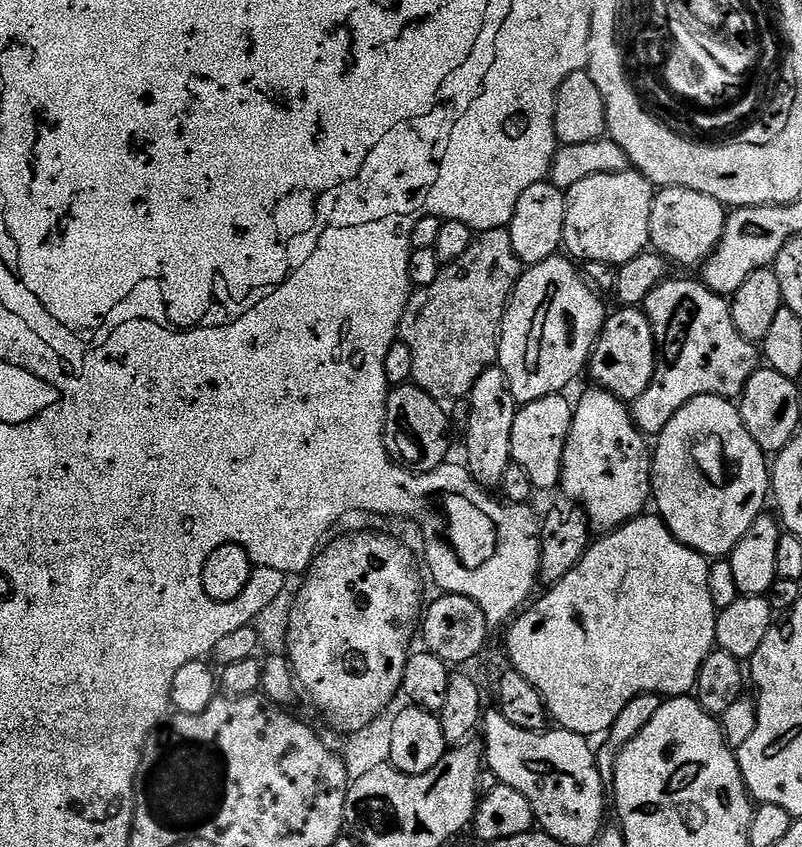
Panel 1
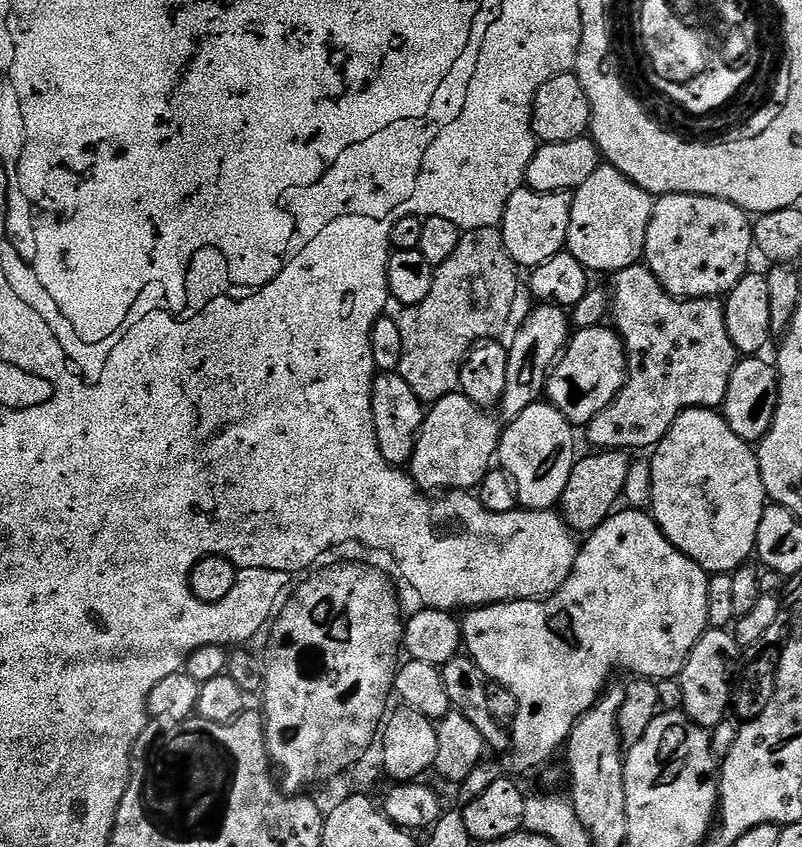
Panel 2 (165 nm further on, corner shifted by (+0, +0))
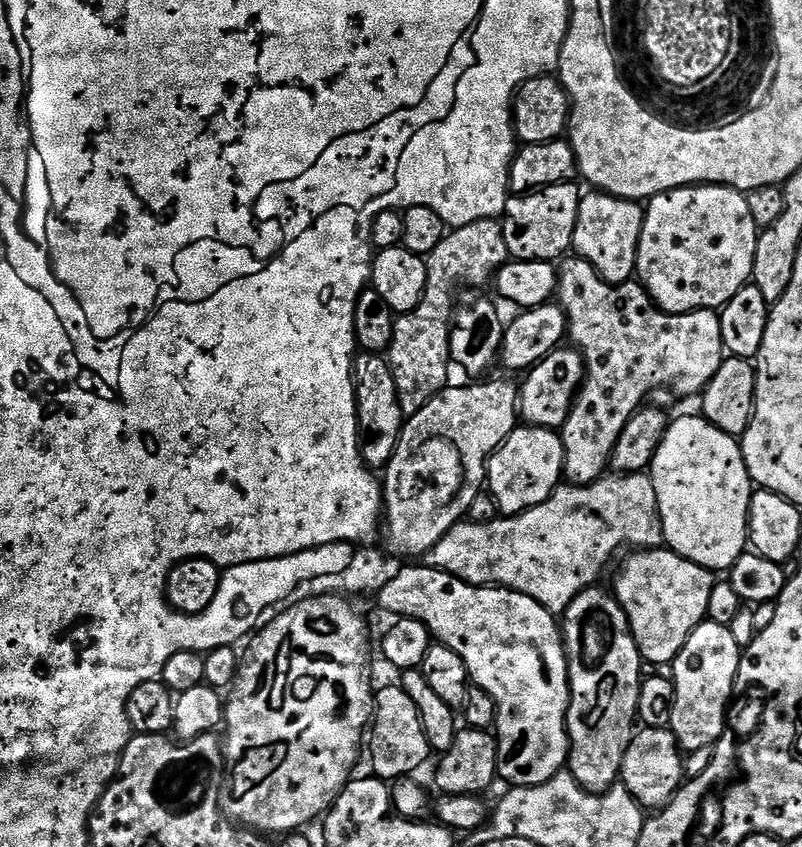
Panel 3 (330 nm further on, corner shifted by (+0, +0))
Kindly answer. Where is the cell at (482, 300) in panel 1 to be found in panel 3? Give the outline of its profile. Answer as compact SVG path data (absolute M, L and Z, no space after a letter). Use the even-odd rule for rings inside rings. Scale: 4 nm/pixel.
M499 219L483 220L482 222L470 222L470 226L452 228L438 246L426 258L428 261L428 285L424 291L422 302L414 310L402 312L396 316L394 326L394 338L392 345L388 347L386 359L390 370L394 374L394 386L398 386L398 402L402 406L405 417L418 414L430 398L449 387L448 368L452 364L450 354L450 338L452 337L452 317L454 315L454 297L458 290L480 290L484 283L491 281L496 271L502 265L509 263L508 247L504 237L504 226Z

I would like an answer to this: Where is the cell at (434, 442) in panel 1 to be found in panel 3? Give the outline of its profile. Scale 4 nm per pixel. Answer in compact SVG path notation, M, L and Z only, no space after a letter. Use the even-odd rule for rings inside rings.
M380 354L357 355L354 365L356 378L356 405L358 406L358 426L360 427L360 453L369 468L383 470L400 441L400 431L406 419L398 402L398 386L394 386L394 374L387 359Z

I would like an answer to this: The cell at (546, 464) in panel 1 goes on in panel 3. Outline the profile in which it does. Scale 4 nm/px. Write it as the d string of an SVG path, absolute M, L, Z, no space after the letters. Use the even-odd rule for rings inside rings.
M518 426L502 442L500 449L488 460L487 491L499 506L504 516L517 516L550 498L561 487L564 476L564 447L559 431L551 428Z

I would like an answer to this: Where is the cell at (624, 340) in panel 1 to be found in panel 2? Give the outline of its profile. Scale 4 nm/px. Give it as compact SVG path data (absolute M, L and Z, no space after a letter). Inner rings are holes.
M601 326L571 333L568 347L556 361L546 385L547 403L554 405L573 426L587 426L618 398L628 381L628 355L615 327Z

